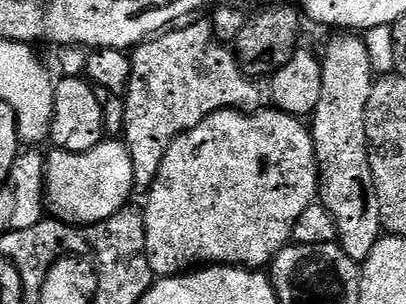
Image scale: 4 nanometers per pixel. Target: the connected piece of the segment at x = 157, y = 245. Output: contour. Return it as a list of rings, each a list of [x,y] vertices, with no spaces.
[[[275,108],[255,110],[252,114],[243,114],[241,110],[219,110],[214,112],[196,128],[190,128],[182,136],[175,138],[162,156],[162,168],[158,168],[158,176],[149,188],[146,201],[143,203],[144,231],[146,232],[146,256],[153,275],[160,278],[171,278],[175,275],[203,268],[209,264],[226,266],[242,266],[245,268],[264,268],[276,257],[276,253],[292,242],[294,220],[306,212],[318,198],[320,173],[316,167],[316,141],[312,138],[311,129],[301,119]]]

